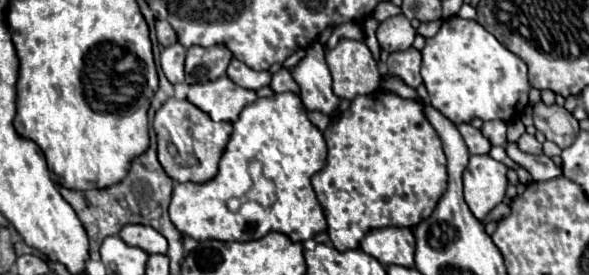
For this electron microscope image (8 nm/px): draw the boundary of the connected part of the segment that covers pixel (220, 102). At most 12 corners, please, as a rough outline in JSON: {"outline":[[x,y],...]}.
{"outline":[[227,75],[191,85],[187,99],[213,121],[233,123],[257,93]]}

